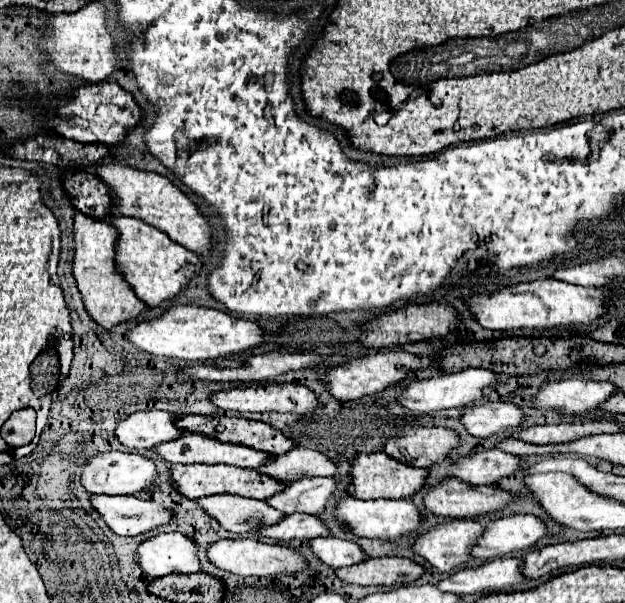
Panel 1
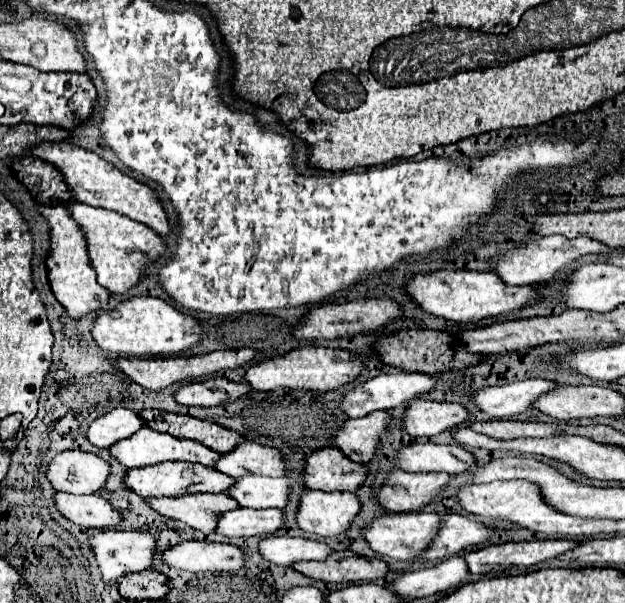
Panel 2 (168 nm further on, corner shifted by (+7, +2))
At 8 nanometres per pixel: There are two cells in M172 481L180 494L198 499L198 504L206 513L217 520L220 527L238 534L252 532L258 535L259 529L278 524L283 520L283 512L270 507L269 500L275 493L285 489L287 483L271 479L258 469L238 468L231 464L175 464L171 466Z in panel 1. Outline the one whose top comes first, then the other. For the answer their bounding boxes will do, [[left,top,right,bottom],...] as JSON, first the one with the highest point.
[[171,463,287,501],[198,495,284,536]]

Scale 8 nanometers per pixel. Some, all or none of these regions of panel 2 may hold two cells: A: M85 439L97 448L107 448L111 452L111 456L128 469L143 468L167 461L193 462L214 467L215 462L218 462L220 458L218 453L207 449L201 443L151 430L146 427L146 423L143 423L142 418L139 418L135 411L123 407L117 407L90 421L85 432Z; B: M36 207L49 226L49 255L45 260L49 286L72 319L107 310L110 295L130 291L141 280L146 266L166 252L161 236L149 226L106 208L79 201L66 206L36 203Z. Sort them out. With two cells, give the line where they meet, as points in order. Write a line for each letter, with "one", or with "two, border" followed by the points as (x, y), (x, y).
A: two, border (145, 427), (137, 429), (128, 437), (118, 439), (107, 448)
B: two, border (66, 206), (68, 214), (84, 238), (89, 265), (96, 280), (110, 294)

